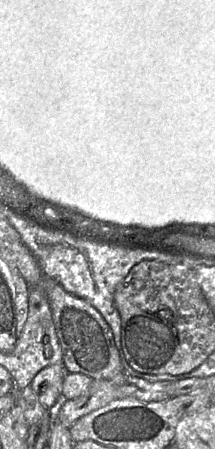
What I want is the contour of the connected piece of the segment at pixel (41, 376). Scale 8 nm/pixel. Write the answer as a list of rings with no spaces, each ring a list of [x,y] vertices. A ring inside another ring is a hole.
[[[63,364],[50,365],[41,369],[30,384],[39,402],[49,411],[55,411],[62,401],[62,384],[66,373]]]

